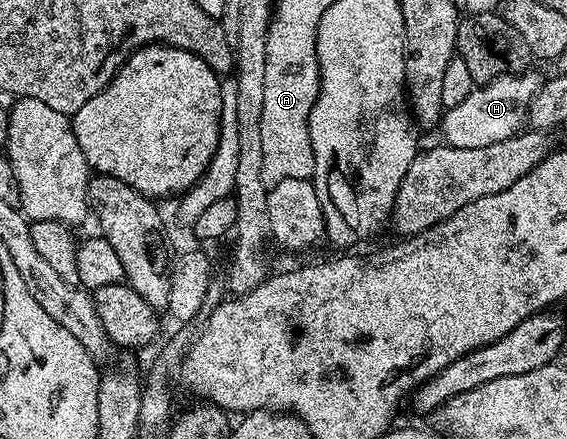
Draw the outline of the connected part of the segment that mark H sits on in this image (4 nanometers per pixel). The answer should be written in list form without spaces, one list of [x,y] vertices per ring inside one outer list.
[[[526,71],[520,75],[496,77],[485,85],[477,85],[459,103],[459,107],[451,107],[441,114],[439,133],[442,133],[444,144],[451,147],[487,147],[487,143],[502,141],[522,132],[529,116],[529,104],[536,99],[541,90],[543,77],[534,71]]]

